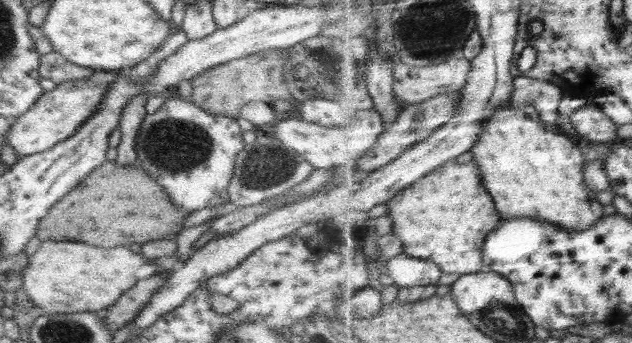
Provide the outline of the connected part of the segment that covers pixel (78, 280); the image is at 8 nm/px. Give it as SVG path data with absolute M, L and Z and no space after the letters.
M53 239L41 240L41 245L29 258L29 264L22 276L22 289L33 302L33 306L43 310L45 316L94 313L113 307L126 290L136 285L138 279L135 274L147 262L140 253L131 252L125 246L103 248L84 242L53 242Z

